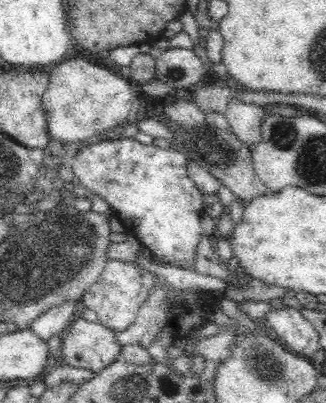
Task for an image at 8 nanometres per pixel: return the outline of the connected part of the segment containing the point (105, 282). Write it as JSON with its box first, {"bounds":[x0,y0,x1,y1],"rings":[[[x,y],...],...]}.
{"bounds":[81,259,157,332],"rings":[[[108,259],[99,280],[93,283],[81,298],[88,309],[97,313],[97,321],[116,332],[129,329],[137,318],[140,306],[145,302],[157,277],[136,264]]]}

